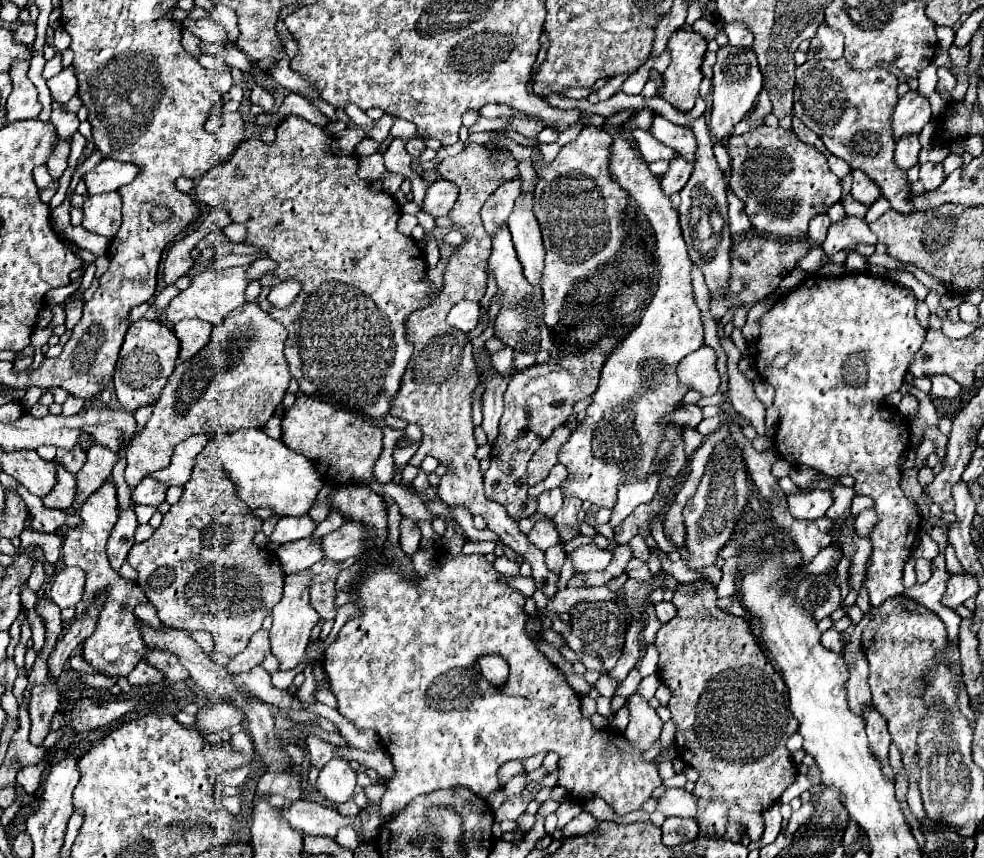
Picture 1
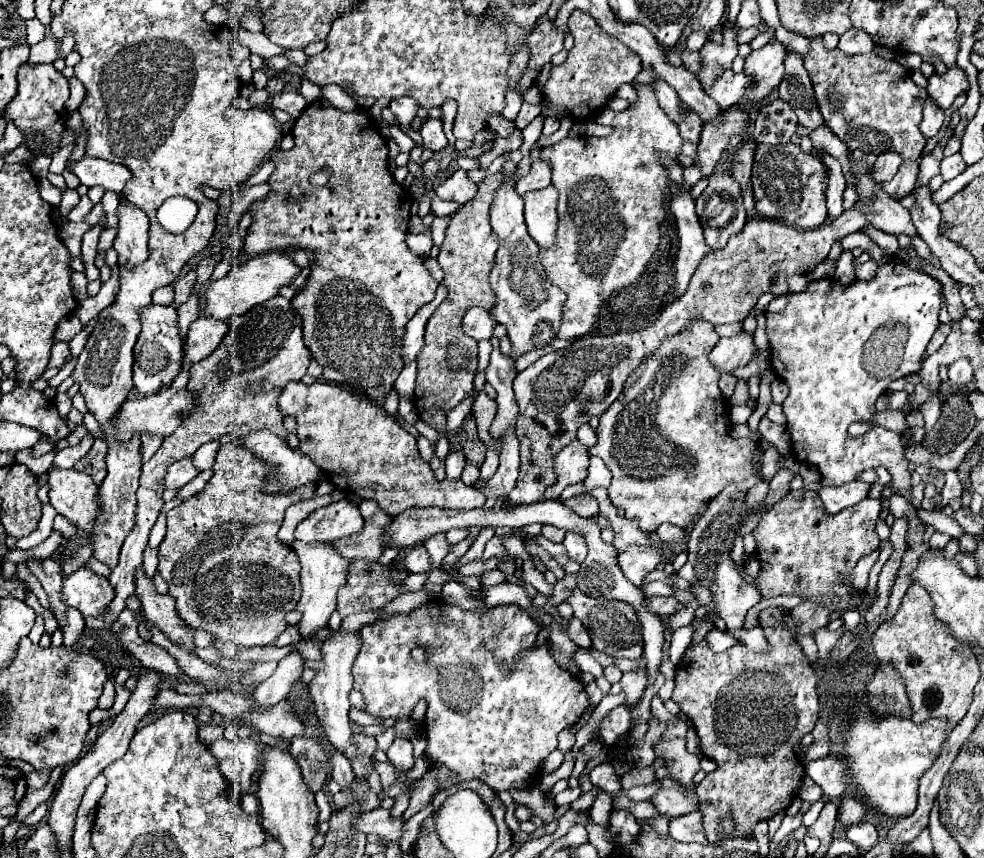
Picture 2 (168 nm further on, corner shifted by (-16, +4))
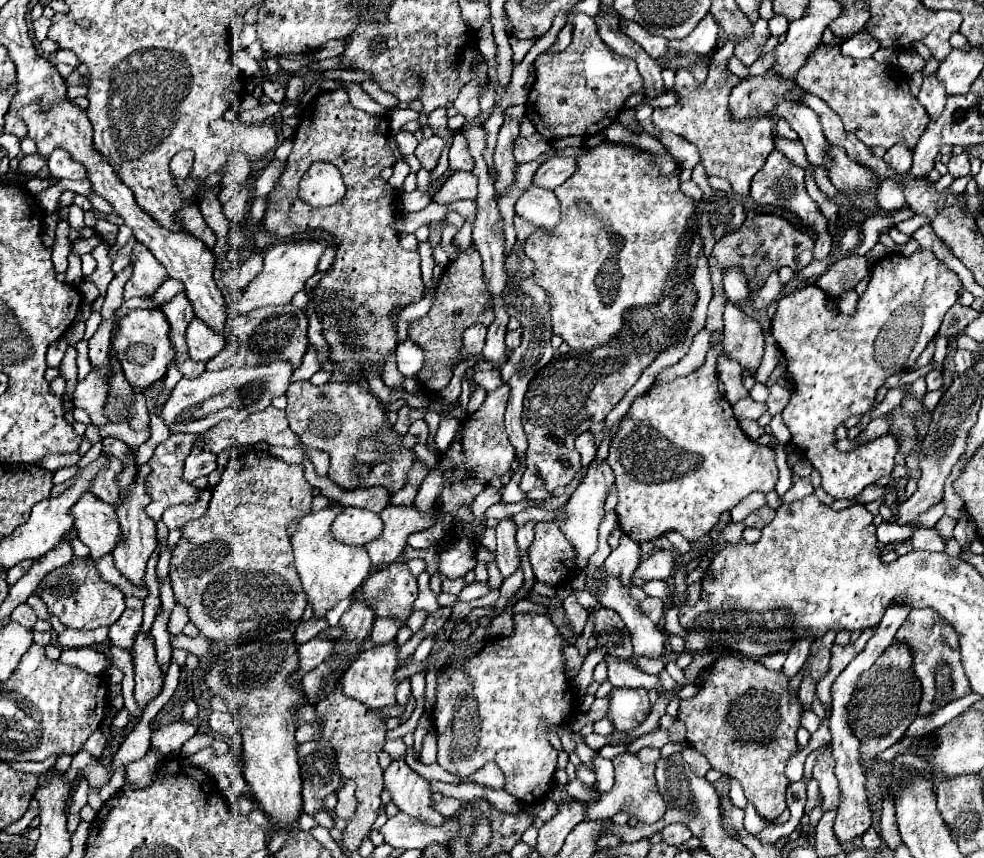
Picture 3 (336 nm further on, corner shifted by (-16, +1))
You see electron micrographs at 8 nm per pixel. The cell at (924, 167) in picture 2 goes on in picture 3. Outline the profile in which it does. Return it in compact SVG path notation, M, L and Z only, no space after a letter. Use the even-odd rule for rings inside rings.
M884 181L878 187L878 207L882 211L898 211L906 205L904 201L904 191L898 189L898 183Z

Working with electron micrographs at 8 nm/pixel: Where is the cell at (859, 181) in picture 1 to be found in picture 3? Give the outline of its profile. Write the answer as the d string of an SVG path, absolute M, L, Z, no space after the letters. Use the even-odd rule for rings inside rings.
M896 143L892 145L886 155L884 161L894 169L894 171L904 171L908 173L912 167L912 149L906 147L906 143Z

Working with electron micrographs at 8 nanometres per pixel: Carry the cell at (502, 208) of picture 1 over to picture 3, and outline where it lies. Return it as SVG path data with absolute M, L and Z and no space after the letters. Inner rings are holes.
M552 157L538 167L538 171L534 175L534 185L540 185L544 189L556 189L568 177L572 177L574 171L576 171L574 157Z

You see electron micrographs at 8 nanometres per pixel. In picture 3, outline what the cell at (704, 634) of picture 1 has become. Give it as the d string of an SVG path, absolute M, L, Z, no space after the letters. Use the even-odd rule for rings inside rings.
M736 655L716 659L712 673L706 673L704 683L700 685L698 695L692 699L682 699L678 711L678 719L688 727L688 745L694 747L700 755L708 757L712 769L738 779L746 799L756 807L758 815L770 823L786 809L786 787L790 781L784 775L784 767L798 751L796 729L800 727L800 715L800 701L788 691L788 677L782 671L770 671L760 661L740 659Z

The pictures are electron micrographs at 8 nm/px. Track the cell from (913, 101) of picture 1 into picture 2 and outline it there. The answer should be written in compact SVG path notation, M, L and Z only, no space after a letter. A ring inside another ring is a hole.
M952 66L944 76L930 76L928 78L928 98L938 104L940 110L948 110L954 98L968 90L968 80L962 68Z

